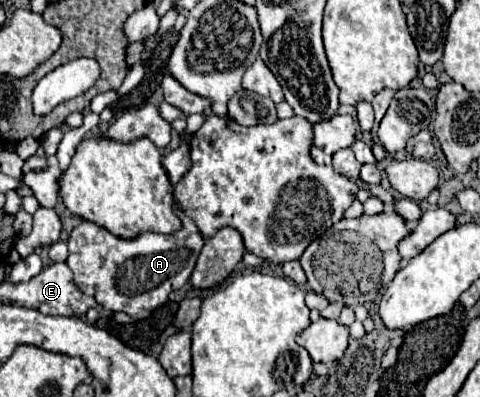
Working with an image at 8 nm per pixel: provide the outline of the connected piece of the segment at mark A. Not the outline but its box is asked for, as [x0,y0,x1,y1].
[67,206,205,316]

